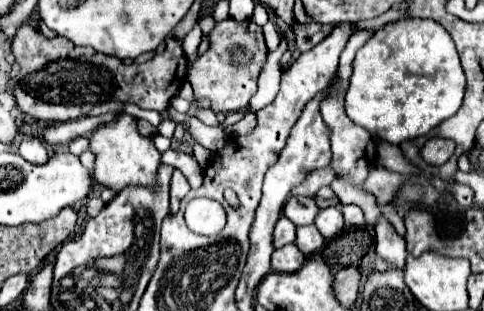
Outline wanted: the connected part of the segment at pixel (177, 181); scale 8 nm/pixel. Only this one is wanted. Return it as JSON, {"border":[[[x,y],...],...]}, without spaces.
{"border":[[[175,169],[173,171],[173,177],[171,177],[171,215],[179,211],[179,201],[187,193],[189,193],[189,183],[183,177],[183,173],[179,169]]]}

